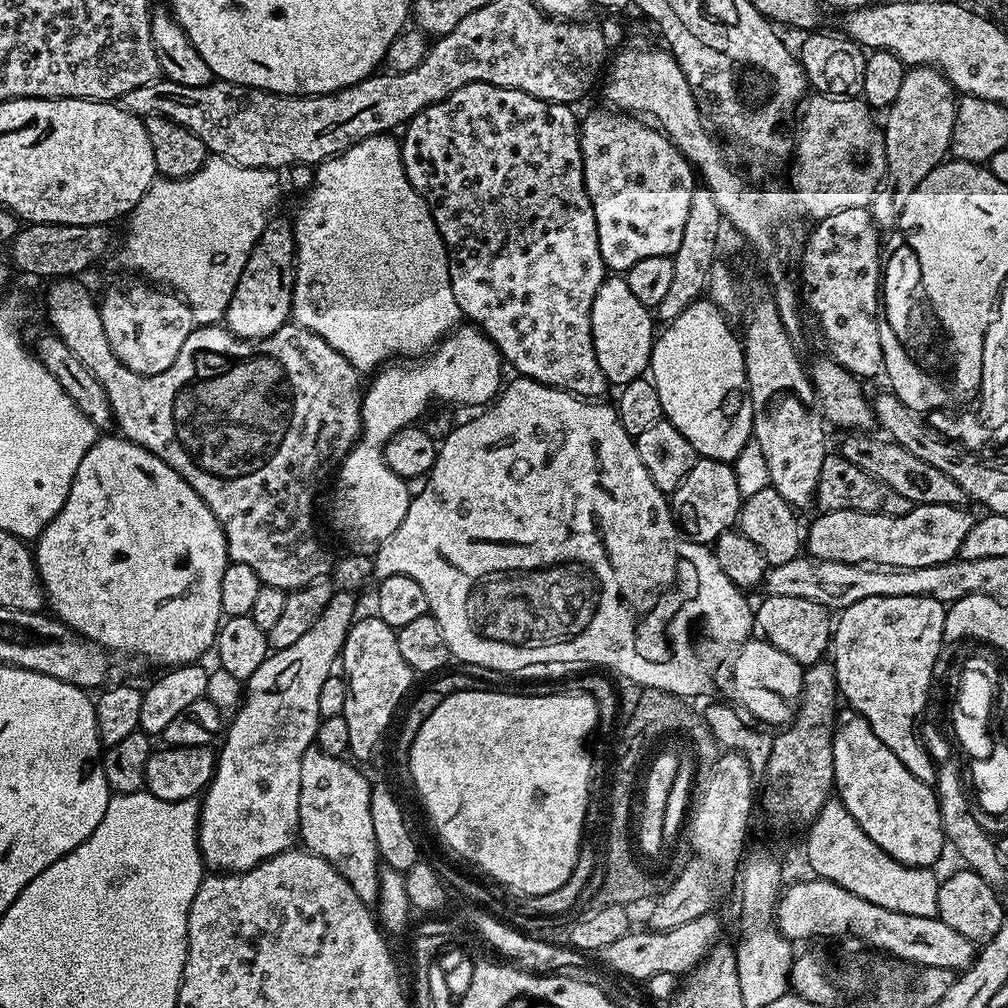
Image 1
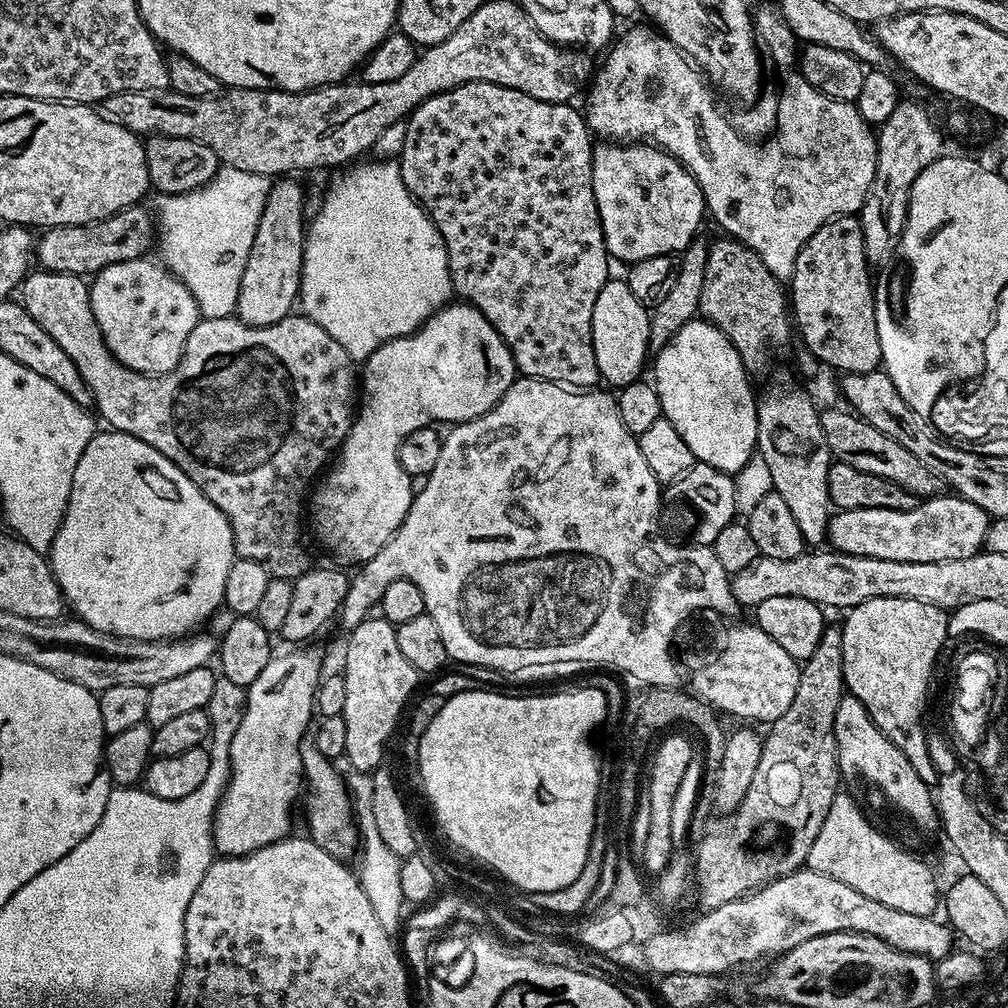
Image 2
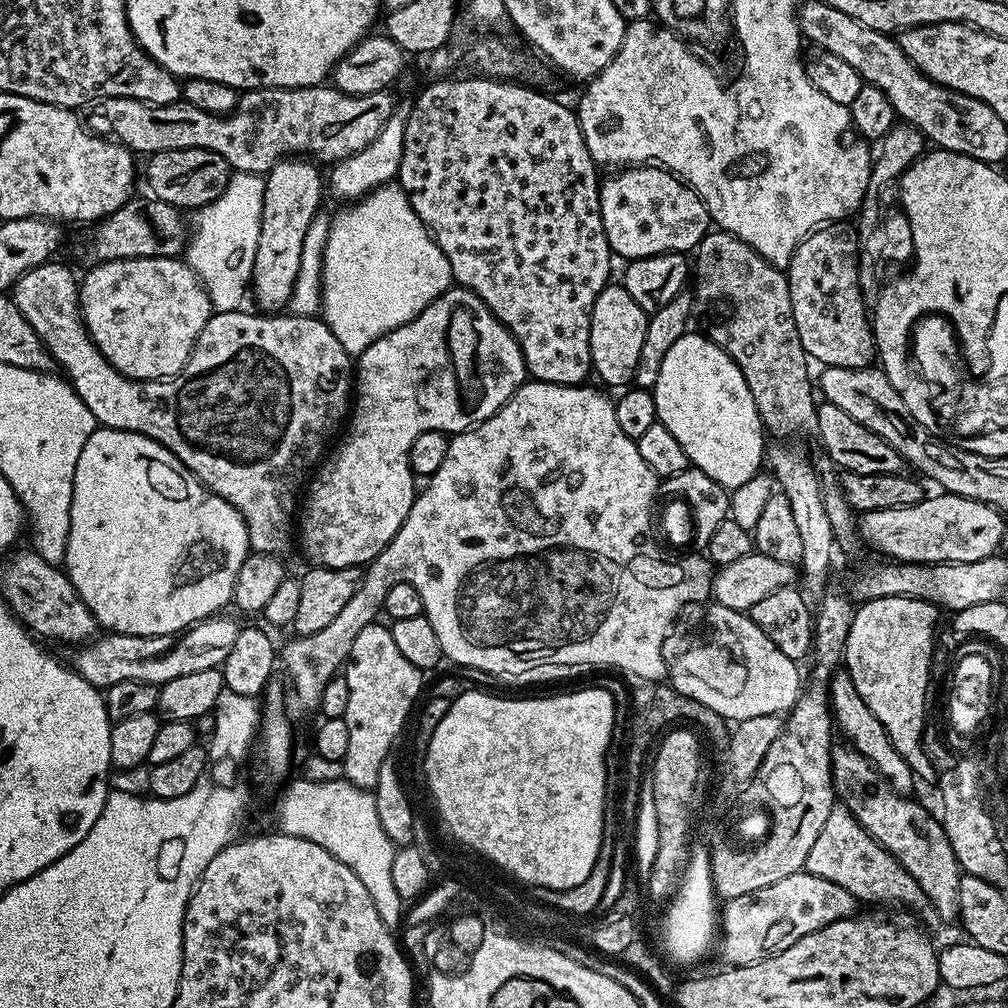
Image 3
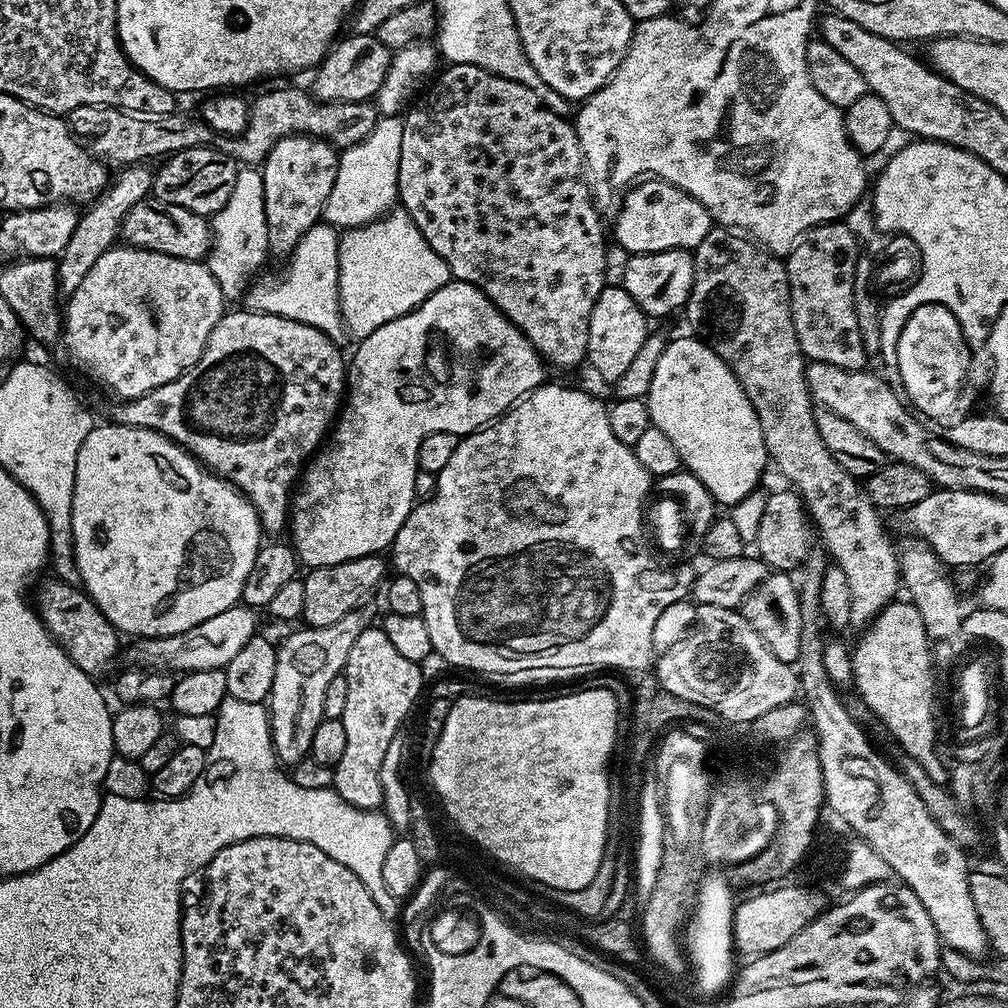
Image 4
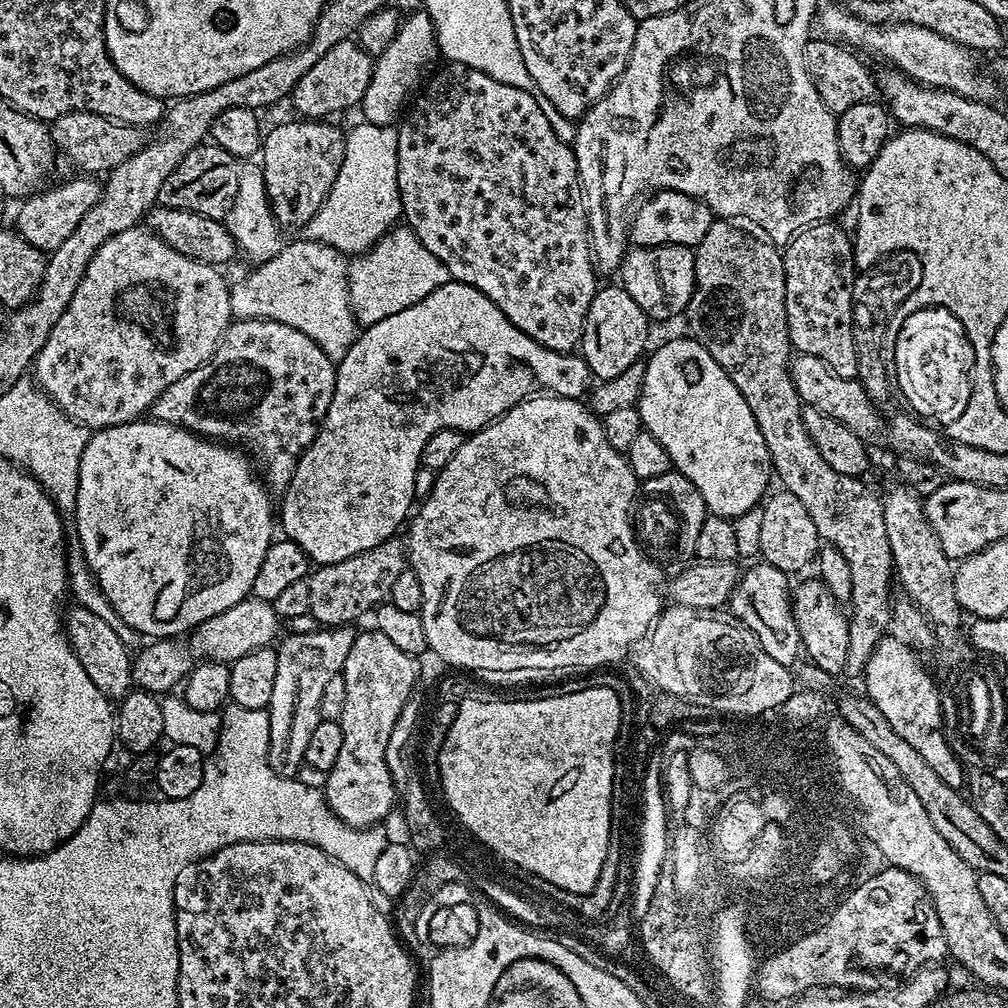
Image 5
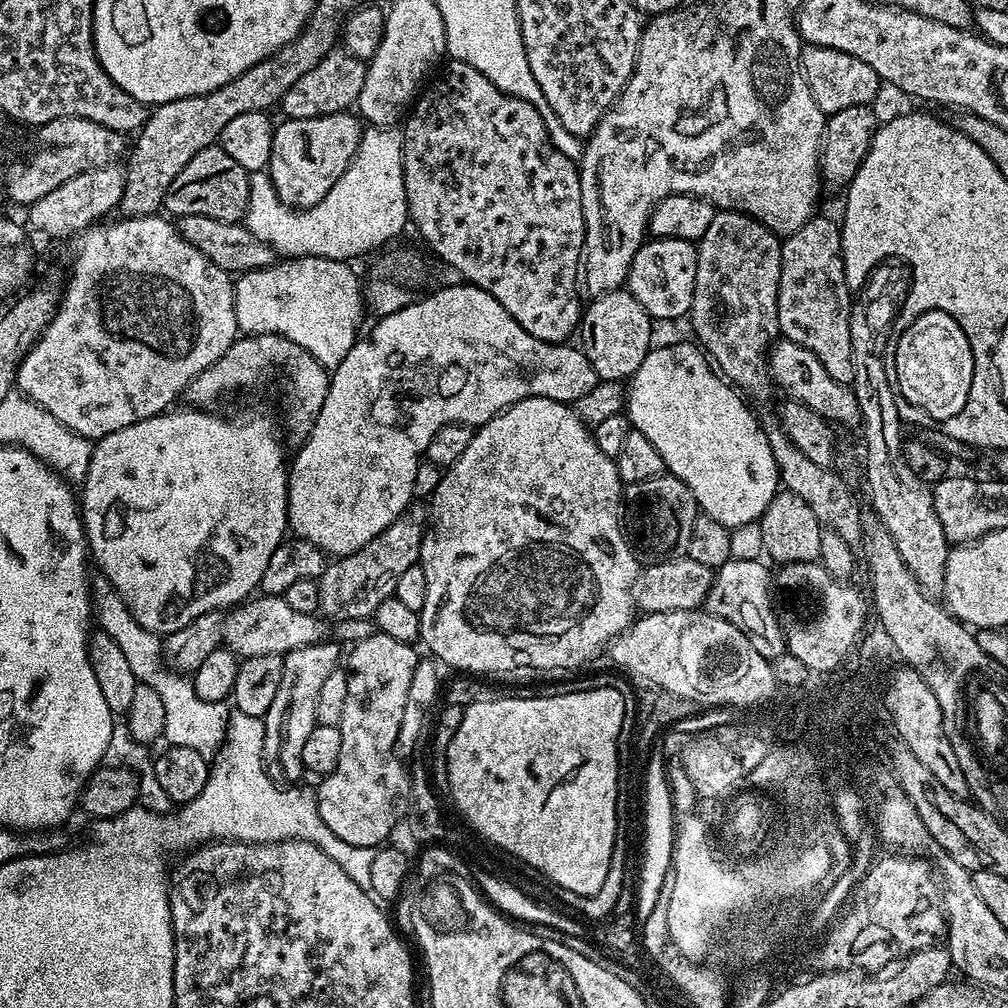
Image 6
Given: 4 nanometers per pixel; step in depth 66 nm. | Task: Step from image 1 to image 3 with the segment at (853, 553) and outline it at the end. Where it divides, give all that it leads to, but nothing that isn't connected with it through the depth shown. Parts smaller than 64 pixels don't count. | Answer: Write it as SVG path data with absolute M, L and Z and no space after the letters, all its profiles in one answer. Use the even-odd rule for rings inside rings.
M939 494L940 496L929 495L918 506L910 506L902 510L874 510L873 512L865 512L858 520L858 536L864 544L868 543L870 547L877 548L880 552L885 552L885 557L891 558L896 562L903 562L905 564L949 564L950 562L978 562L987 556L997 555L1000 543L1004 540L1004 520L1006 520L1005 513L998 512L991 508L989 504L983 504L977 500L970 498L962 498L961 496L954 496L951 494Z

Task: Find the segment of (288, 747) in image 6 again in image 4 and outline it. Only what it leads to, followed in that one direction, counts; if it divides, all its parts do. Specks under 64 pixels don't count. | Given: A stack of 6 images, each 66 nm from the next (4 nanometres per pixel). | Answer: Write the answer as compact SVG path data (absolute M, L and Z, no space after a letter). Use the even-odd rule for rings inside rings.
M363 607L355 608L346 618L338 618L331 626L325 628L310 628L300 626L297 632L292 632L284 641L279 641L276 649L276 671L288 676L301 676L300 705L296 708L296 729L292 732L292 745L282 752L288 760L300 760L307 757L312 750L314 730L324 721L326 710L326 690L334 678L338 678L346 666L346 658L350 658L350 649L358 642L358 634L369 627L370 620Z

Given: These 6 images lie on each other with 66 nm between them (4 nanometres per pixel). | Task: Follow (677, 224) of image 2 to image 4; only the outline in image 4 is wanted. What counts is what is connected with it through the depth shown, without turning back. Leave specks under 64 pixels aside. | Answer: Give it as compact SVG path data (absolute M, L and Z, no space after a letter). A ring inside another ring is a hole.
M641 179L635 186L629 187L623 196L624 201L621 204L619 201L615 216L616 240L625 248L625 253L661 252L675 248L695 250L698 242L702 242L702 238L706 238L708 231L714 227L712 215L706 206L702 206L702 202L665 180Z

